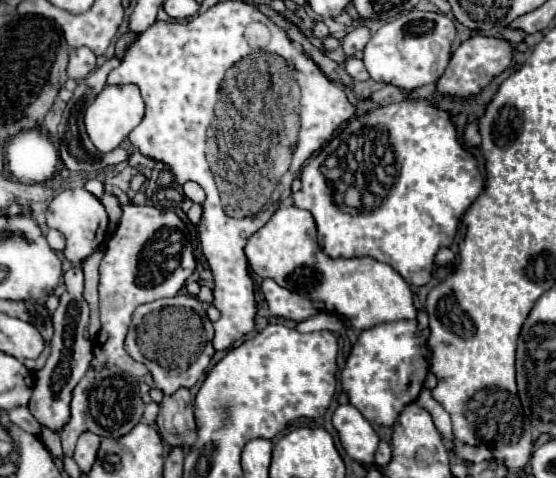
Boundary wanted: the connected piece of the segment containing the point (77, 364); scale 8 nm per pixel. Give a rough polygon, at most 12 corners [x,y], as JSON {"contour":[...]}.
{"contour":[[83,270],[65,272],[29,412],[53,432],[93,360]]}

